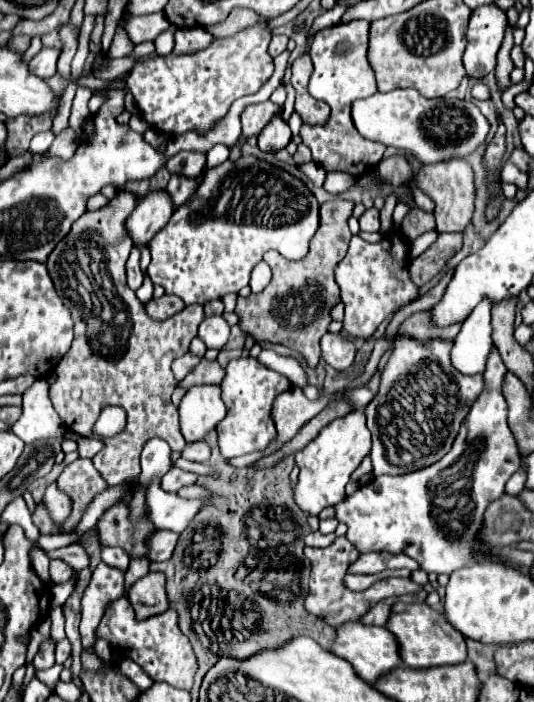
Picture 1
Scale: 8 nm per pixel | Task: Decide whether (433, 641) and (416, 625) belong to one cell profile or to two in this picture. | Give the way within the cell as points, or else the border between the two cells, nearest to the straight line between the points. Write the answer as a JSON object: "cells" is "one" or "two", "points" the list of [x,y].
{"cells":"one","points":[[427,631]]}

